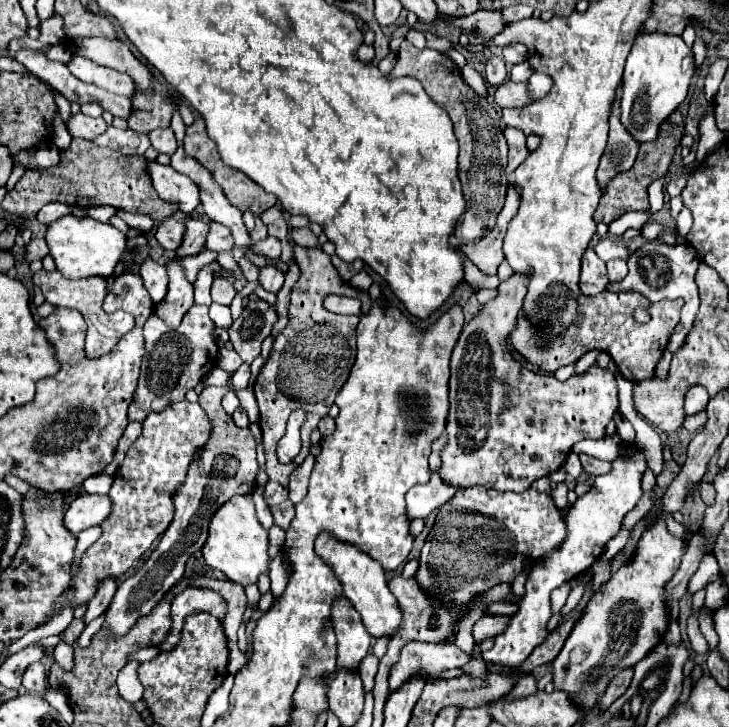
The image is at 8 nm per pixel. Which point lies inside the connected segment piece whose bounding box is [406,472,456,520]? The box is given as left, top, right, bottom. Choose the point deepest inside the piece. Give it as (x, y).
(423, 498)

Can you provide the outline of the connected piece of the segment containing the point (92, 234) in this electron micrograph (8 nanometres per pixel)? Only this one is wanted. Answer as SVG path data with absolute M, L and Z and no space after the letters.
M64 216L54 220L46 226L46 244L50 248L50 254L56 262L56 270L64 278L80 280L90 276L110 276L122 256L126 256L126 268L132 264L132 254L126 252L126 236L116 230L112 224L102 224L90 216L78 218L78 216Z

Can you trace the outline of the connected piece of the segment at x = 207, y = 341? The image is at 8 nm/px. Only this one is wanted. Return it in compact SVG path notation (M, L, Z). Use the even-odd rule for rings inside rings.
M192 306L178 328L166 326L158 316L150 316L144 324L146 356L142 358L142 374L138 380L136 396L128 408L128 420L144 420L152 412L168 408L172 402L184 400L184 394L216 366L218 344L214 338L214 322L208 316L208 306Z

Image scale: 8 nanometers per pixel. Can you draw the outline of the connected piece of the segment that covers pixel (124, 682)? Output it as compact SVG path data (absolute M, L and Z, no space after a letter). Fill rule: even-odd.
M130 660L118 674L118 690L120 690L120 696L126 698L128 702L138 702L142 700L142 684L136 676L136 670L138 670L140 662L136 660Z

